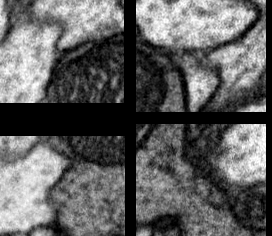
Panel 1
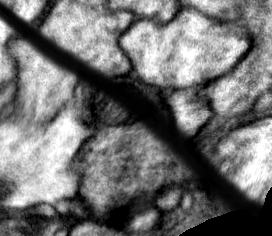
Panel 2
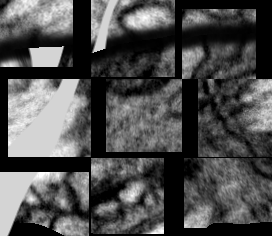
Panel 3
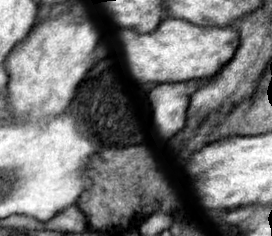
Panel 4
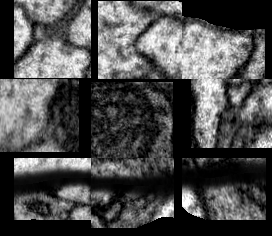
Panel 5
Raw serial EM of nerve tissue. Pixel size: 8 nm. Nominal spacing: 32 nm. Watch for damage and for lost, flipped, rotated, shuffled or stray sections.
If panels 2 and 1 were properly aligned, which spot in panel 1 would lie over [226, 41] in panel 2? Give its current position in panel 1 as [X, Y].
[235, 11]

